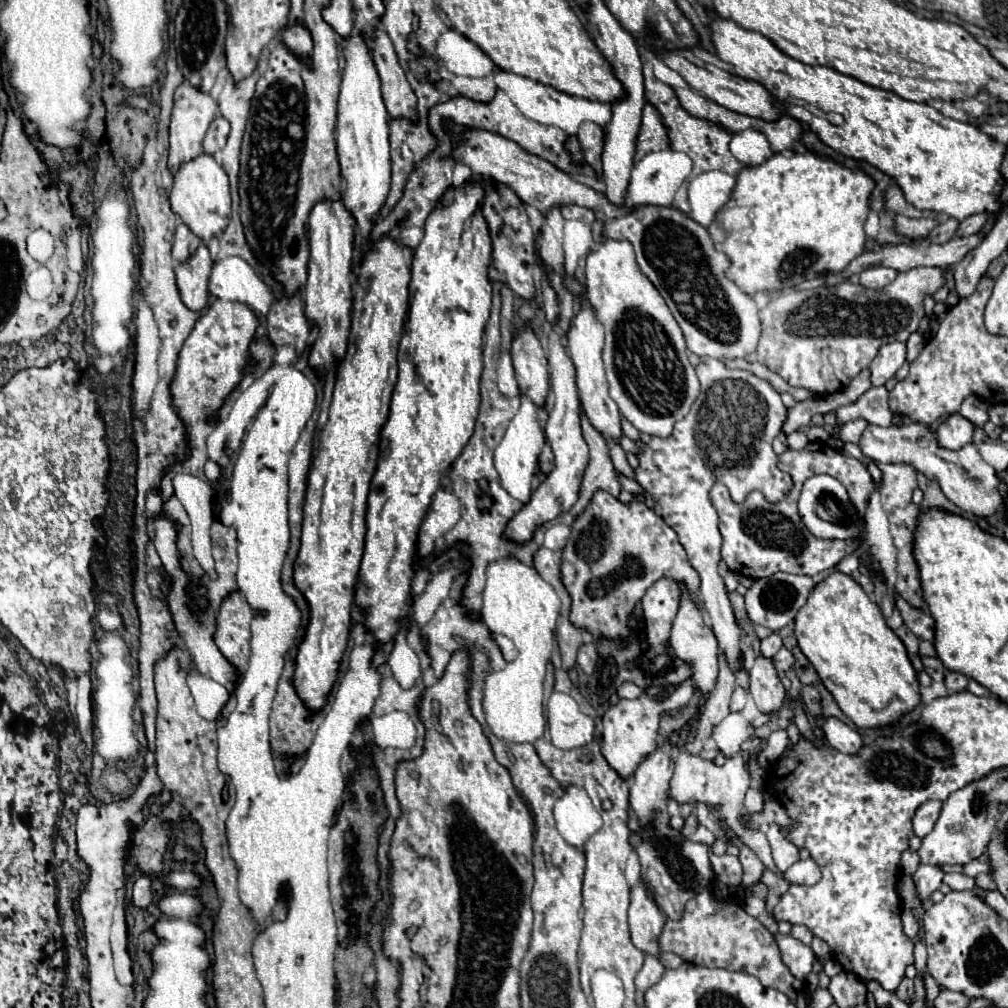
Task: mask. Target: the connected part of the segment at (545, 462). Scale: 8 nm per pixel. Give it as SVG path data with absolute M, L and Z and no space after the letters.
M545 444L545 446L543 446L543 450L541 450L539 466L541 466L541 472L543 472L543 474L547 474L547 472L549 472L549 468L553 468L553 452L551 452L549 444Z

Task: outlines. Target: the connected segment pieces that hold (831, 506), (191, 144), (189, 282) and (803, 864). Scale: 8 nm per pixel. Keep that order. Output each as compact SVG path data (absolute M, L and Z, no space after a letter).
M827 474L811 476L803 484L803 490L801 490L799 514L805 522L805 526L809 528L809 532L813 532L813 536L817 536L817 538L837 538L837 540L857 540L857 542L861 542L857 550L867 548L865 546L865 538L867 538L865 520L861 518L857 508L849 500L849 494L847 494L845 486L837 478L827 476Z
M183 82L175 90L175 108L171 114L171 126L169 126L169 168L175 172L181 164L181 160L193 160L193 156L201 154L203 136L211 124L211 120L217 114L217 102L211 98L211 94L201 92L199 88L191 86L189 82Z
M201 244L197 248L197 252L193 256L189 256L185 262L179 262L175 266L181 300L185 302L187 308L191 308L195 312L201 310L209 300L207 280L209 280L211 268L213 268L213 260L211 260L205 244Z
M807 858L807 860L799 860L795 862L791 868L785 870L783 878L789 882L789 884L799 884L799 886L813 886L819 882L821 878L821 870L819 866Z

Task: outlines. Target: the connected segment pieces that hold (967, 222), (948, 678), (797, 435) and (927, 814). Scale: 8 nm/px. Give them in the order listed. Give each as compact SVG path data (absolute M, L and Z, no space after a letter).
M973 214L969 218L965 218L961 224L959 224L959 232L957 236L971 236L971 234L977 234L981 230L981 226L987 222L989 214Z
M951 670L945 672L945 686L947 686L951 692L961 692L961 690L965 690L965 688L967 688L967 682L969 682L969 678L963 676L963 674L959 674L959 672L951 672Z
M797 430L797 432L791 432L791 434L787 436L787 442L789 442L789 448L791 448L791 450L801 450L801 448L805 448L805 444L809 442L809 438L805 436L803 430Z
M927 800L925 804L919 806L919 810L913 816L913 830L919 838L927 836L933 830L933 826L939 818L939 812L941 812L941 802L939 800Z

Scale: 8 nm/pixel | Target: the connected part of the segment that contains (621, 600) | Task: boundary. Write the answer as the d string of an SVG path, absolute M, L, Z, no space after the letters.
M603 490L595 492L595 502L591 502L571 526L571 536L563 550L561 576L573 600L573 624L589 630L595 638L599 638L599 634L625 638L629 630L627 618L633 606L659 578L673 578L685 584L689 592L693 592L697 604L701 604L697 598L699 576L689 564L675 530L643 502L633 500L623 504Z

